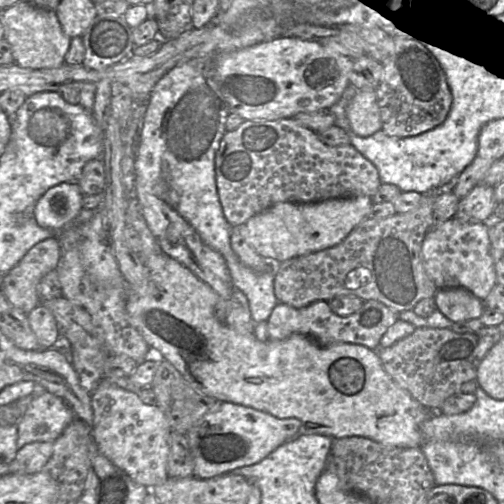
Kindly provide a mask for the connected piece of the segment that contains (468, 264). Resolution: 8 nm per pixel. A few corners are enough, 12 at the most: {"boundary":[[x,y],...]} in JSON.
{"boundary":[[455,217],[427,231],[438,289],[484,300],[497,284],[489,223]]}

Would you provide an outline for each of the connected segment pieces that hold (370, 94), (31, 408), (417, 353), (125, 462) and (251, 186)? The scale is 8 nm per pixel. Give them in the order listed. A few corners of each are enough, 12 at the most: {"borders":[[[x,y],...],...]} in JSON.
{"borders":[[[357,90],[346,113],[353,132],[382,129],[376,90]],[[36,388],[17,425],[17,448],[52,442],[74,420]],[[497,326],[415,328],[376,350],[431,411],[475,381]],[[137,391],[91,393],[99,452],[152,490],[168,479],[169,423]],[[294,118],[215,155],[231,227],[277,203],[372,197],[377,168]]]}

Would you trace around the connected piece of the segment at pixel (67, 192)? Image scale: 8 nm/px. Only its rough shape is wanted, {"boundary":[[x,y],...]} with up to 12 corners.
{"boundary":[[63,182],[37,201],[33,217],[61,233],[83,207],[78,182]]}

